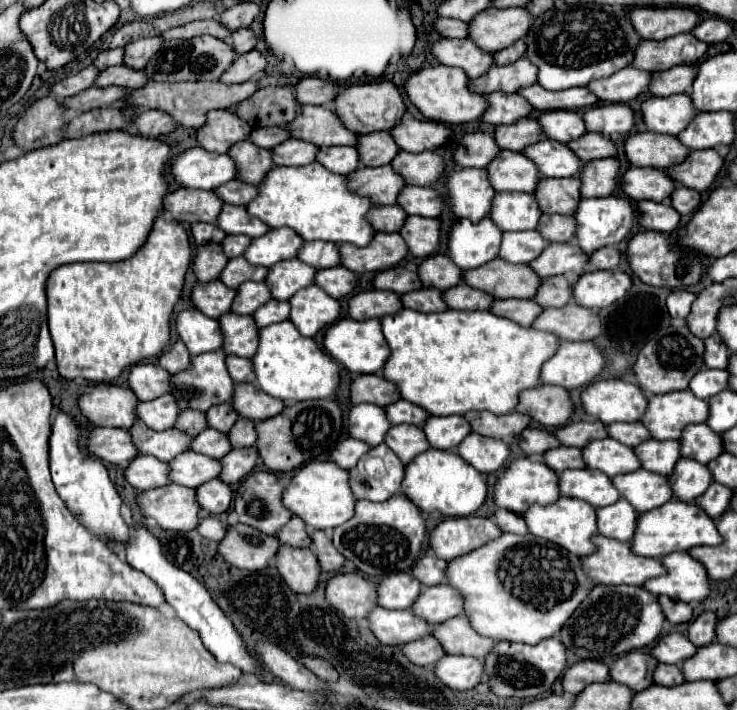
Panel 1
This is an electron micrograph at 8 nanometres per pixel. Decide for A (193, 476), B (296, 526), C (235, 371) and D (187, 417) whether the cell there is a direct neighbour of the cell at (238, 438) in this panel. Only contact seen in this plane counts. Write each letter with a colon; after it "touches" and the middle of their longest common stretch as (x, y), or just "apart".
A: apart
B: apart
C: apart
D: apart

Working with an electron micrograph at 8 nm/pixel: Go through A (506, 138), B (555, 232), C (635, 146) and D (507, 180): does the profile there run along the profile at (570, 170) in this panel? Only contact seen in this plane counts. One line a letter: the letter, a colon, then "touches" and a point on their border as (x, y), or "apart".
A: touches (534, 144)
B: apart
C: apart
D: touches (534, 162)

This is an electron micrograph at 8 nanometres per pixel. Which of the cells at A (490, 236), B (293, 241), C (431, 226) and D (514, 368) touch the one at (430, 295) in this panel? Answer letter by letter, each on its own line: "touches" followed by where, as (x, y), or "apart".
A: apart
B: apart
C: apart
D: touches (425, 312)

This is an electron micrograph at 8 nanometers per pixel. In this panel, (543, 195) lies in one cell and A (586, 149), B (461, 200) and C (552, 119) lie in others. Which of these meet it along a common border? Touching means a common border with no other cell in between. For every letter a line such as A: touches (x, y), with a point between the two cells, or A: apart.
A: apart
B: apart
C: apart

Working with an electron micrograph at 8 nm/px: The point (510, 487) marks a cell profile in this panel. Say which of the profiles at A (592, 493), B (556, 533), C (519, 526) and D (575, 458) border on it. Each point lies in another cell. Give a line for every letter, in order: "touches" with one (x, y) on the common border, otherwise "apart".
A: touches (558, 485)
B: touches (541, 505)
C: touches (510, 510)
D: touches (549, 466)

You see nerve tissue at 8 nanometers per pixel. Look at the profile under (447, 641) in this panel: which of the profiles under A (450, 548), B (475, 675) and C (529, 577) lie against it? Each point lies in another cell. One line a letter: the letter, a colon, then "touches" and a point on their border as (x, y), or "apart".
A: apart
B: touches (465, 655)
C: touches (476, 629)

